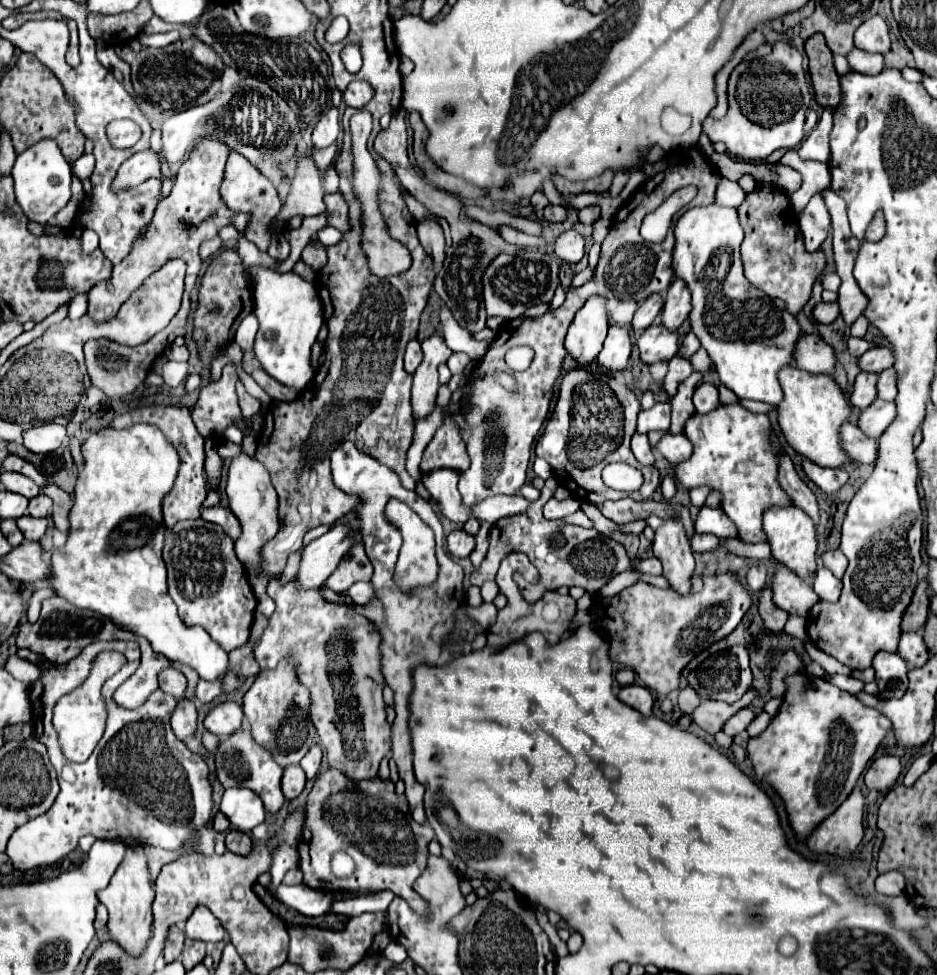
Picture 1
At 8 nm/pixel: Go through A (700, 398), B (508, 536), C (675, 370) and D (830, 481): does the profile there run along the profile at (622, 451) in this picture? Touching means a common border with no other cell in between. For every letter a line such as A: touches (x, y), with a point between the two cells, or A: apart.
A: apart
B: touches (557, 480)
C: apart
D: apart

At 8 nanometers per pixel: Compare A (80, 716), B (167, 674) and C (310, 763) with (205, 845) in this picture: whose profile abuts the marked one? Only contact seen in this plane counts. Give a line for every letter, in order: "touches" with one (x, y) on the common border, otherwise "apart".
A: touches (100, 737)
B: touches (168, 693)
C: apart

